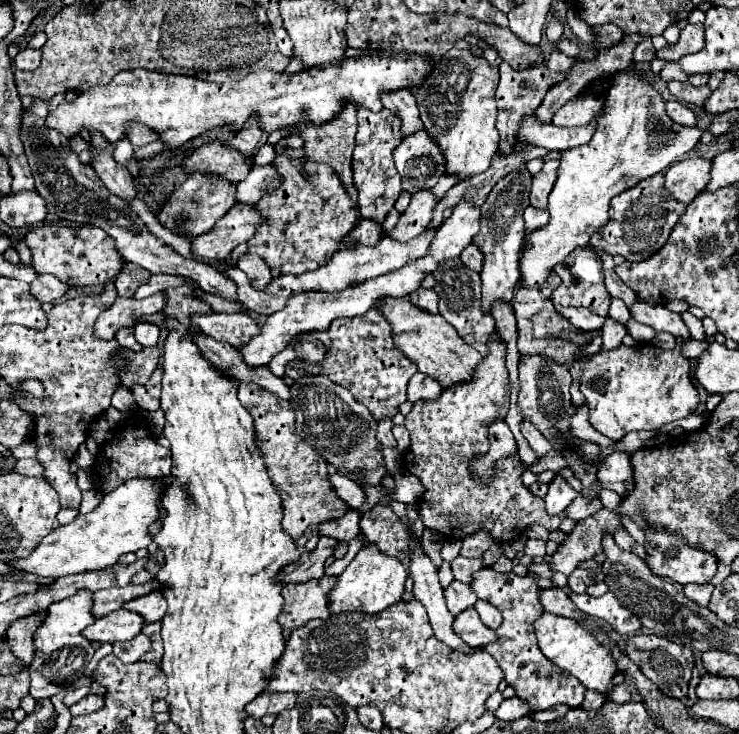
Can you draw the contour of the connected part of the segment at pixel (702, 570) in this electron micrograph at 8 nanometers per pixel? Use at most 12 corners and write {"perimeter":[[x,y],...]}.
{"perimeter":[[645,527],[651,573],[709,583],[717,557],[667,529]]}

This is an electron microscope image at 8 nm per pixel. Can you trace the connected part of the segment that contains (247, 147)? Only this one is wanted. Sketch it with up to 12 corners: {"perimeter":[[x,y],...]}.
{"perimeter":[[251,119],[229,145],[251,157],[263,133]]}

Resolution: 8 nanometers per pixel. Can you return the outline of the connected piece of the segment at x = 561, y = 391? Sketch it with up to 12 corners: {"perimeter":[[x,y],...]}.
{"perimeter":[[545,355],[519,359],[519,407],[557,453],[599,447],[569,441],[571,373]]}

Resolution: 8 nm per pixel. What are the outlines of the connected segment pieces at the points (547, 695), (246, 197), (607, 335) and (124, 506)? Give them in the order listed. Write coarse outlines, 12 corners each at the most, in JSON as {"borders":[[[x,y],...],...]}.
{"borders":[[[481,569],[473,591],[503,623],[485,645],[531,711],[579,707],[585,687],[539,649],[531,577]],[[273,165],[253,167],[237,183],[237,203],[257,205],[281,177]],[[611,317],[601,327],[605,349],[615,349],[627,335],[621,321]],[[131,479],[53,529],[25,573],[107,569],[149,547],[157,481]]]}

